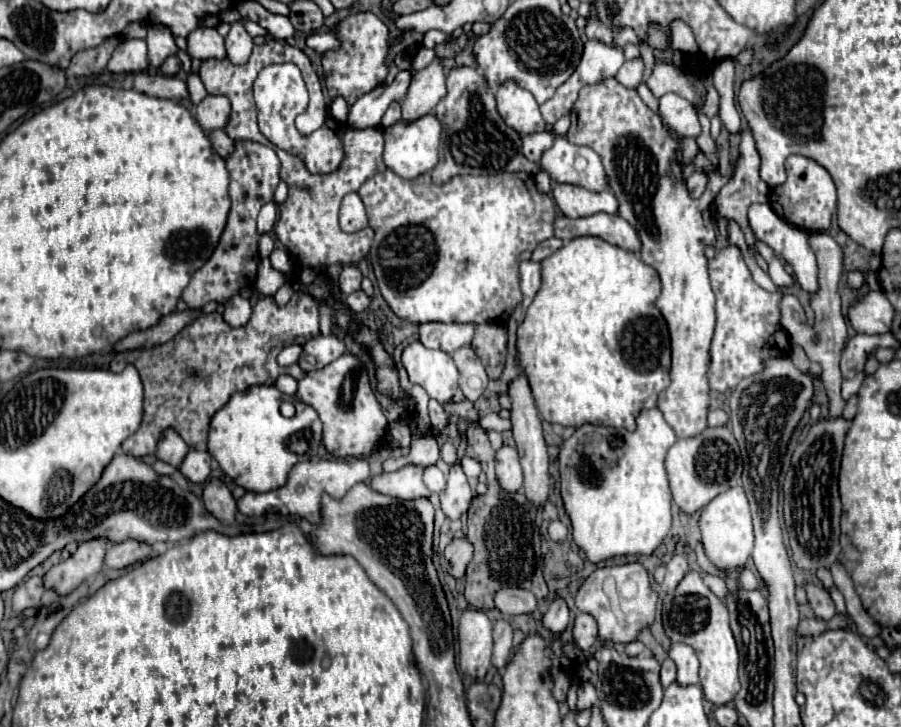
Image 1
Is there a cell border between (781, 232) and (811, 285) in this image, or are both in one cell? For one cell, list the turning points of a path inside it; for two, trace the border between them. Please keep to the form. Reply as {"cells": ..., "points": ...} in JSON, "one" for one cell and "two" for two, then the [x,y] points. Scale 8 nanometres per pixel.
{"cells":"one","points":[[789,234]]}

